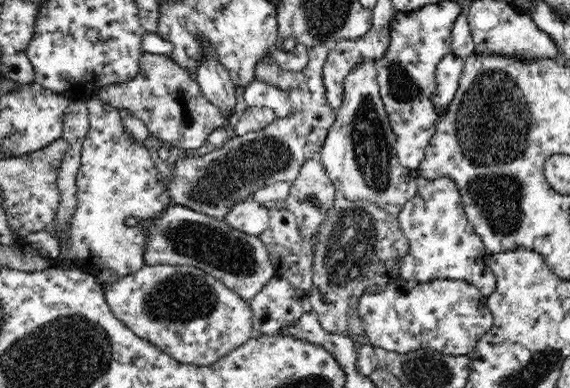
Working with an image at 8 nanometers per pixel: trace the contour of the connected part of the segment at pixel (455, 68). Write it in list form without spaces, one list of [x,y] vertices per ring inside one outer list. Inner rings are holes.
[[[452,51],[438,63],[434,76],[433,104],[439,118],[444,117],[449,103],[453,102],[464,68],[464,58],[458,58]]]

